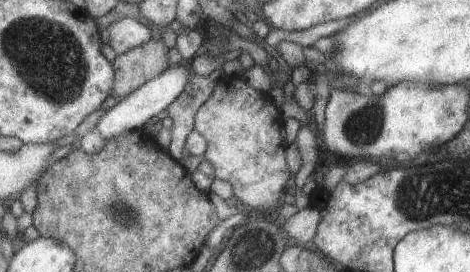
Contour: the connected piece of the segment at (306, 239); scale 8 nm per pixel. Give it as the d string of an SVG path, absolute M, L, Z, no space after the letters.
M307 206L296 214L285 219L284 233L292 243L310 246L310 242L316 235L321 213L314 207Z

